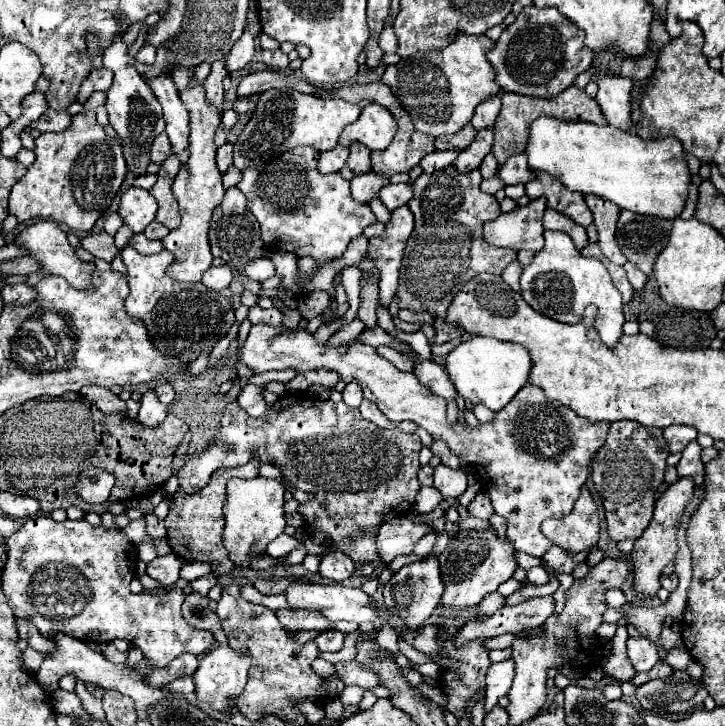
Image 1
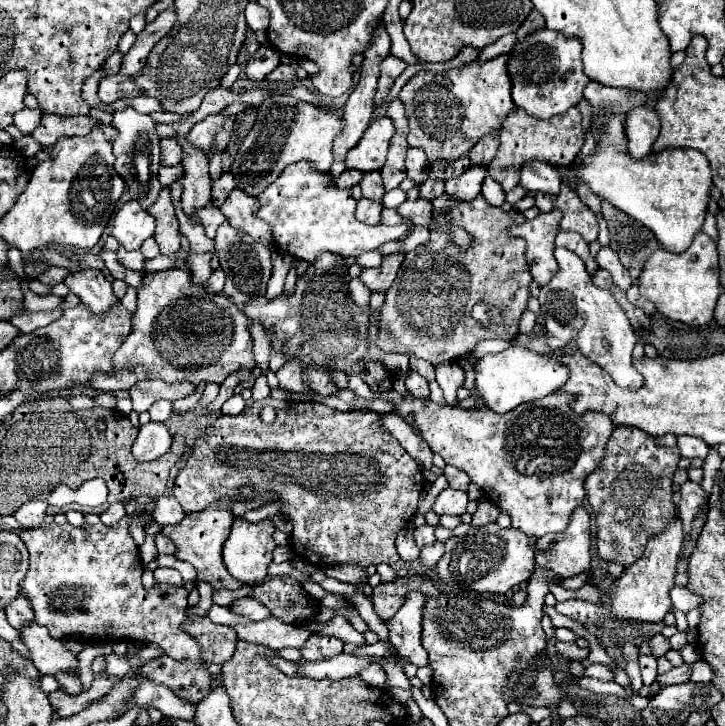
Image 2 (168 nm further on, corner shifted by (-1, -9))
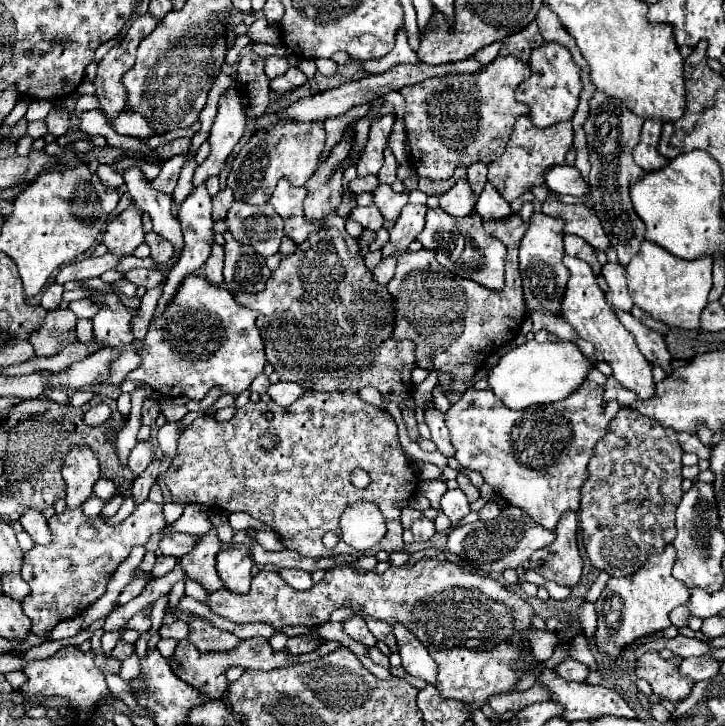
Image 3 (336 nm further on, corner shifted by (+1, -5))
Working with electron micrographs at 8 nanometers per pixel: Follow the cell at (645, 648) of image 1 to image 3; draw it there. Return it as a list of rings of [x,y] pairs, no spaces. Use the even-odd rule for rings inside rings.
[[[649,652],[637,660],[635,674],[637,678],[647,680],[655,694],[675,702],[675,700],[681,700],[691,690],[691,684],[693,684],[693,680],[679,676],[677,672],[679,660],[681,660],[679,656],[663,660],[657,652]]]

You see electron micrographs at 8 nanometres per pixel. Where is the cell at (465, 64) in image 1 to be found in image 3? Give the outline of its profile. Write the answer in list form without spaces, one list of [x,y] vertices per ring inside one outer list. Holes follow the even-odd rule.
[[[497,56],[491,64],[473,74],[447,74],[441,78],[427,78],[415,86],[401,88],[399,92],[405,98],[405,132],[411,142],[409,164],[417,170],[419,176],[427,176],[433,180],[445,180],[453,174],[457,166],[473,164],[475,160],[491,162],[495,160],[511,134],[513,122],[519,114],[527,114],[527,106],[519,104],[513,98],[515,88],[529,76],[527,64],[513,56]]]

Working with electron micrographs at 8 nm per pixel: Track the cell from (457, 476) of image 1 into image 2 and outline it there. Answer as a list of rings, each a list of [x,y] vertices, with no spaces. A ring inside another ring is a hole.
[[[447,488],[443,490],[435,504],[433,504],[433,512],[437,512],[439,516],[441,514],[453,514],[453,516],[463,516],[465,510],[467,510],[467,492],[461,492],[461,490],[453,490],[453,488]]]

